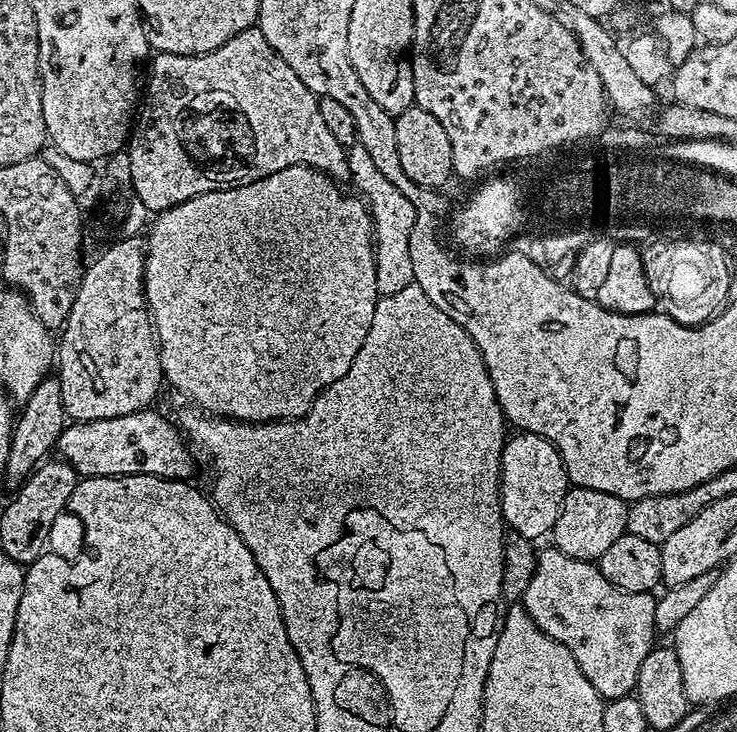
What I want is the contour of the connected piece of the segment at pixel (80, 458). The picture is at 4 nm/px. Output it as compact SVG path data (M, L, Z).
M152 411L135 412L109 420L69 423L59 433L59 455L71 464L80 478L136 476L139 472L144 472L147 476L160 476L163 480L188 478L192 472L193 453L185 437L183 440L170 421L163 420L158 413Z

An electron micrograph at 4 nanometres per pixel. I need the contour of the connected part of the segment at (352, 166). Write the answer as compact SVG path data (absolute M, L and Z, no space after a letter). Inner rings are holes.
M352 146L346 152L350 184L357 188L359 199L368 206L372 219L372 242L376 263L376 290L380 296L398 294L414 282L414 262L410 262L410 230L414 226L417 210L407 191L394 186L391 178L386 178L379 170L374 170L370 154L359 146ZM360 191L360 192L359 192Z

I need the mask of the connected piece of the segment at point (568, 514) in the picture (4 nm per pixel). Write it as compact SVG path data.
M569 487L558 514L558 522L550 533L551 543L562 554L579 560L599 561L613 542L618 542L628 531L629 505L619 500L614 494L602 490Z

